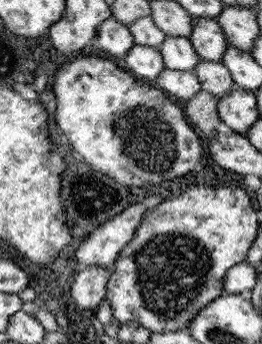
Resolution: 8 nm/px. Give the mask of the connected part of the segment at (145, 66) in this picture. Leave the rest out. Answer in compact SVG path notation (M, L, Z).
M133 43L131 49L123 57L126 71L137 79L142 79L153 84L155 77L165 68L161 59L159 49L137 45Z

